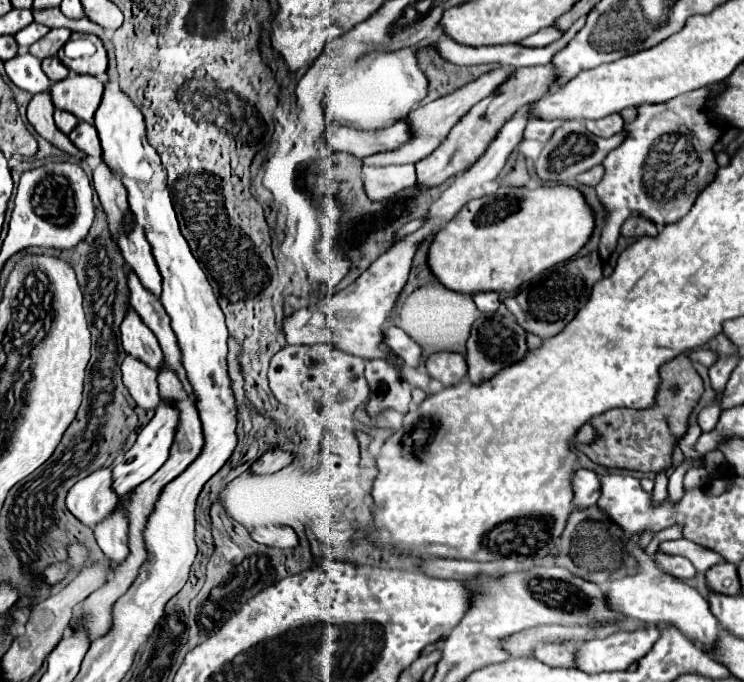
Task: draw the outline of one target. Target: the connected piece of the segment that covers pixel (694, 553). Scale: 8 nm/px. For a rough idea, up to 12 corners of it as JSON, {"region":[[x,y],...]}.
{"region":[[688,539],[664,541],[660,551],[684,555],[706,573],[724,559]]}

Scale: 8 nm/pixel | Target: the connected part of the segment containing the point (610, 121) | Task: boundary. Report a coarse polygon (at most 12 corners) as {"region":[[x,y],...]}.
{"region":[[614,113],[600,121],[586,121],[590,133],[612,137],[622,131],[622,117]]}

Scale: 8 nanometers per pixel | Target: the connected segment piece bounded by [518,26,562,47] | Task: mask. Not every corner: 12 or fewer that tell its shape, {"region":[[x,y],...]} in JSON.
{"region":[[553,26],[518,42],[527,47],[544,47],[562,32]]}

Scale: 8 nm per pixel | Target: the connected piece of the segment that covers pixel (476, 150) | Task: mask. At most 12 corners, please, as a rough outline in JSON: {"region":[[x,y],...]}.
{"region":[[552,65],[520,67],[472,107],[428,157],[418,183],[440,185],[484,153],[524,105],[542,99]]}

